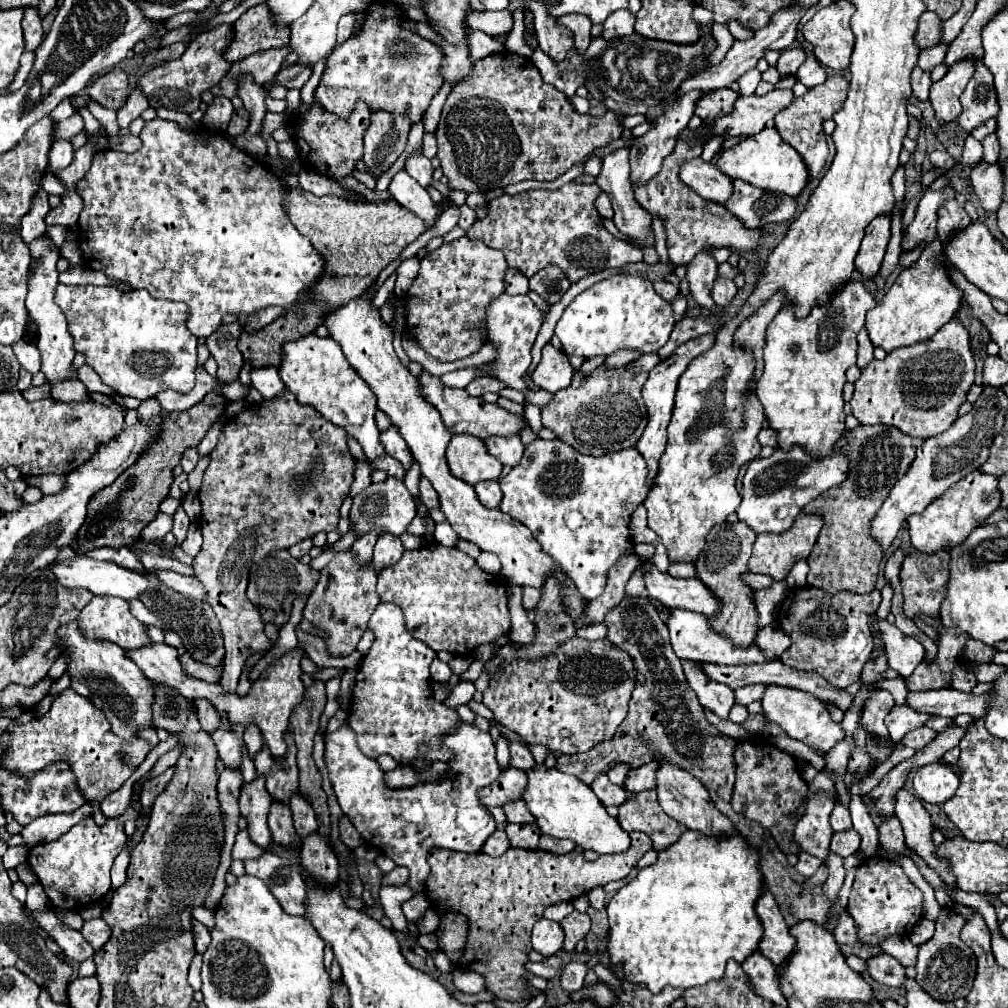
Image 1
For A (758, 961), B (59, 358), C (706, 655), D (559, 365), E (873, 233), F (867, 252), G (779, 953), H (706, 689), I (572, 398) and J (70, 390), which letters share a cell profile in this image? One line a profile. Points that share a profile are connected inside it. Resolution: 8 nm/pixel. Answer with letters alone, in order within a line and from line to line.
A
B
C
D
E F
G
H
I
J

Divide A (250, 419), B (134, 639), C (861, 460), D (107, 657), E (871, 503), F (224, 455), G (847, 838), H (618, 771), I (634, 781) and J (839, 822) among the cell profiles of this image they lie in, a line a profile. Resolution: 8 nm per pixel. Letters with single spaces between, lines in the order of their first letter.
A F
B
C E
D
G
H
I
J

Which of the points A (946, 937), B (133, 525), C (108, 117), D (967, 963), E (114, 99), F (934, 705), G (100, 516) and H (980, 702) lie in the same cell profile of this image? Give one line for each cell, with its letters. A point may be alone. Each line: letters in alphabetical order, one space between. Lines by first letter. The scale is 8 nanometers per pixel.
A D
B G
C
E
F H

